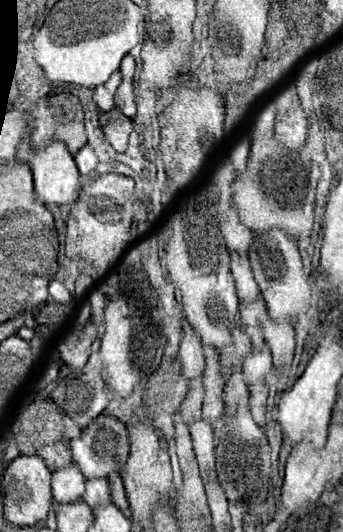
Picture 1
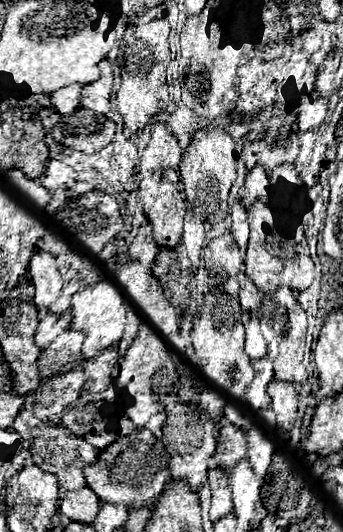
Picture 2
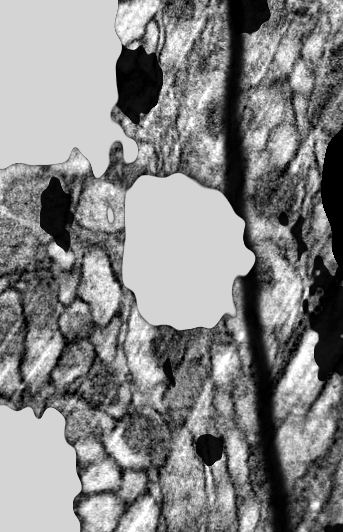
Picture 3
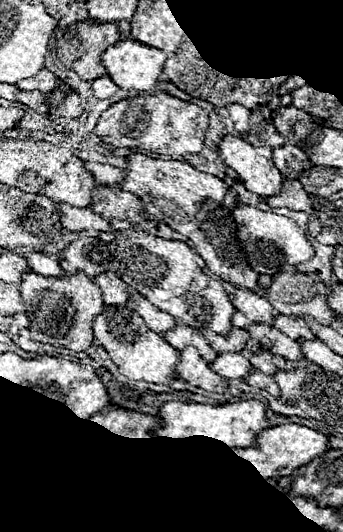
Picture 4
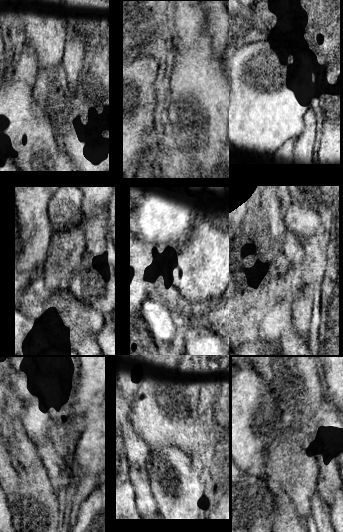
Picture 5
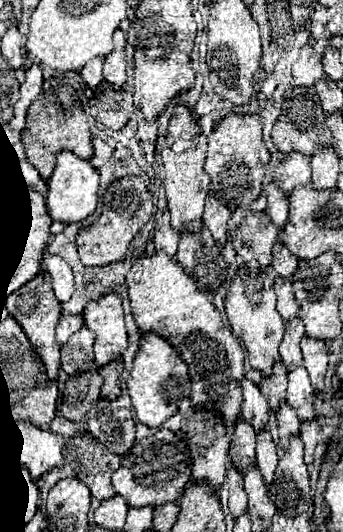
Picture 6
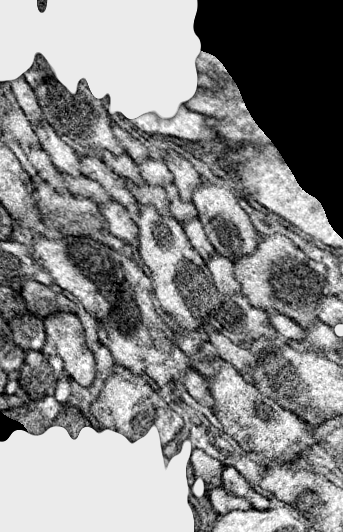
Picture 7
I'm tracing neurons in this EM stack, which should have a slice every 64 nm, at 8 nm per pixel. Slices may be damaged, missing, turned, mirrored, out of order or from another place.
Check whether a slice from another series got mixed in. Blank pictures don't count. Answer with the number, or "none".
none

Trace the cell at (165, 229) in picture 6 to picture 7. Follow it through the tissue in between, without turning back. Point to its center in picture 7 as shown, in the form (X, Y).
(197, 385)

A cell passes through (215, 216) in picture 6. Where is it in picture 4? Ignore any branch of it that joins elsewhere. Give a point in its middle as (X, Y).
(73, 218)

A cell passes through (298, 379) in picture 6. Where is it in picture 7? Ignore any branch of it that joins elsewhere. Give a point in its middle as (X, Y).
(158, 174)

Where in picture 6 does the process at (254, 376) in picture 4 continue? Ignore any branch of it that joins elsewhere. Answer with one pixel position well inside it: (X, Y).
(310, 434)

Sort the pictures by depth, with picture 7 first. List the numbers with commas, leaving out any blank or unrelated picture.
7, 1, 4, 3, 5, 2, 6

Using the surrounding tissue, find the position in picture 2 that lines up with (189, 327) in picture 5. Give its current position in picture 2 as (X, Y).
(77, 279)

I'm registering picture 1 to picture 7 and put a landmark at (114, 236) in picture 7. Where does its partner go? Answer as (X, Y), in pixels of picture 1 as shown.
(177, 346)

